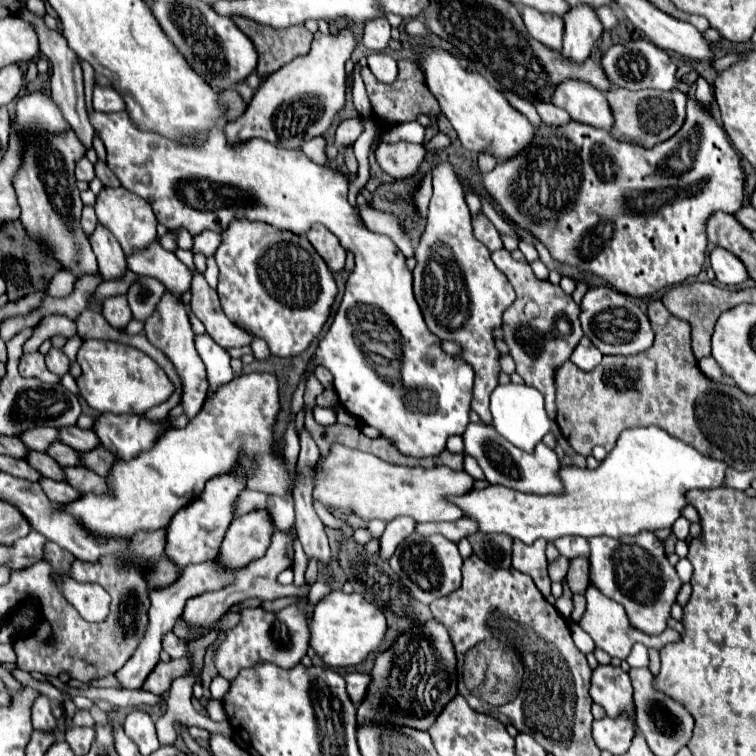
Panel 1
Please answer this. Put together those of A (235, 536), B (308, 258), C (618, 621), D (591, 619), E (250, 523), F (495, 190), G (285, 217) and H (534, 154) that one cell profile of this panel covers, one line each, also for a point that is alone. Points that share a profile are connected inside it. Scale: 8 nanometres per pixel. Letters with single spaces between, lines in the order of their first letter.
A E
B
C D
F H
G

